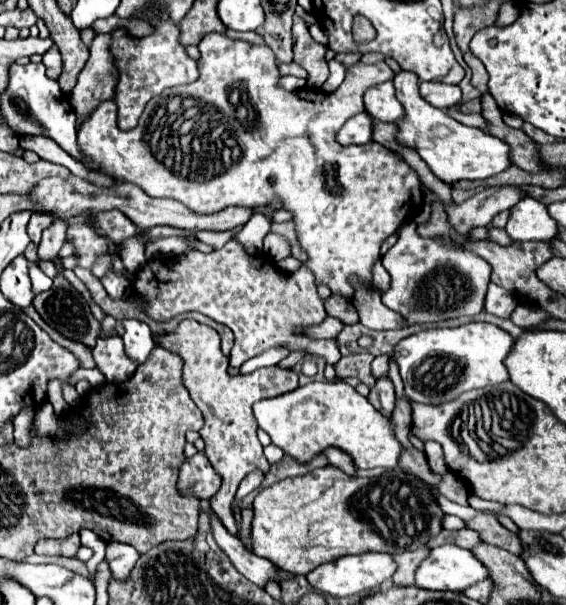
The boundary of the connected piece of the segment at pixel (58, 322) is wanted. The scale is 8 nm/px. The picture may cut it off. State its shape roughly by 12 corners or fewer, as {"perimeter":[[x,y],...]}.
{"perimeter":[[64,278],[34,298],[52,328],[94,348],[100,324]]}

